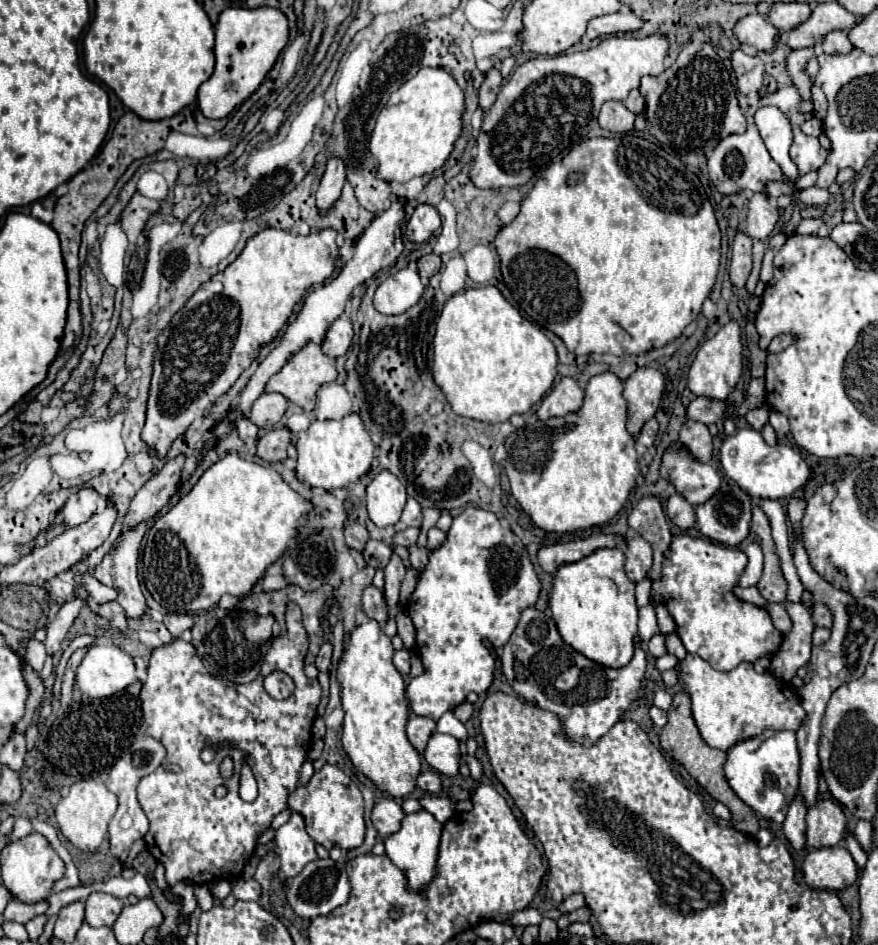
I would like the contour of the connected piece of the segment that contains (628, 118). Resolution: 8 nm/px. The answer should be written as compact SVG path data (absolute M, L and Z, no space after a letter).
M606 101L600 109L598 123L602 129L608 129L612 133L628 133L634 129L636 115L626 109L622 101Z

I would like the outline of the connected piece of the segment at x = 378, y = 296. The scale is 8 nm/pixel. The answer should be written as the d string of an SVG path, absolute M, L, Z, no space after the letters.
M400 269L382 281L374 293L374 307L382 315L398 315L418 303L424 293L418 271Z

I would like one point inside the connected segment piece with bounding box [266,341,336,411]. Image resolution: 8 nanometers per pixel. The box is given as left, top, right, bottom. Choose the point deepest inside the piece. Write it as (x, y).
(307, 369)

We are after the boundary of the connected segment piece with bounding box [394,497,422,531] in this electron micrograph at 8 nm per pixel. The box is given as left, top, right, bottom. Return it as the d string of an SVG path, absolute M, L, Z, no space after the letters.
M408 497L404 513L394 527L396 527L396 531L402 531L406 527L420 527L420 525L422 525L422 507L414 497Z

